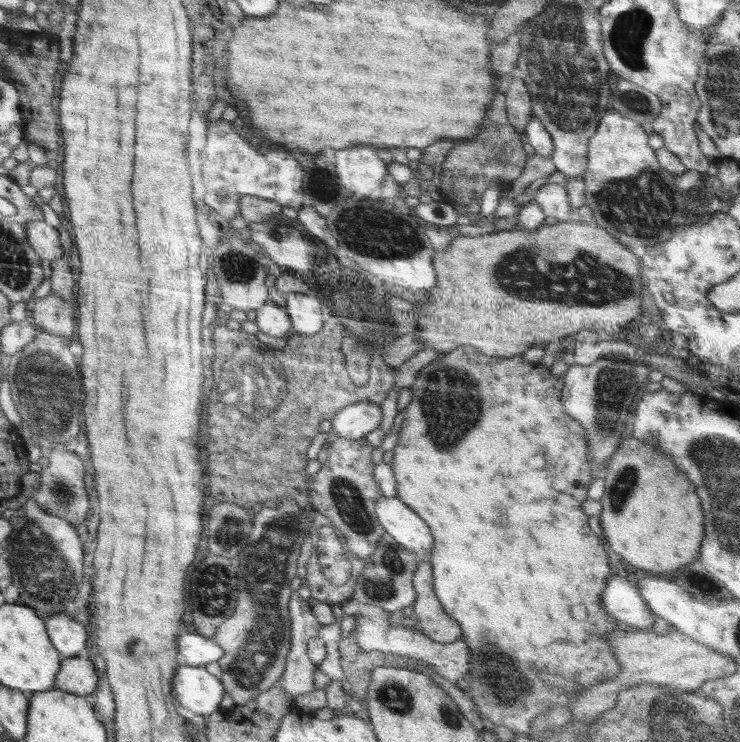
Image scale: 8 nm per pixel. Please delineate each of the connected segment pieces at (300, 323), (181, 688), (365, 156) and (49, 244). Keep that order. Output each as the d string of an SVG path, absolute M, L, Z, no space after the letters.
M290 293L286 298L286 312L297 333L313 335L324 324L326 313L320 309L320 300L314 294Z
M179 665L172 677L174 700L188 712L207 717L221 710L225 690L222 681L212 676L203 666Z
M358 146L358 148L350 148L344 152L336 152L336 172L340 176L338 182L342 182L342 186L348 189L355 195L360 194L360 197L368 197L375 188L382 187L382 182L387 172L387 164L378 157L377 148L370 146Z
M44 220L29 222L25 226L28 244L42 259L54 260L64 255L56 225Z

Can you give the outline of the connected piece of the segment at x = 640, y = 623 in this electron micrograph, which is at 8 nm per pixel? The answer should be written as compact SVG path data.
M610 578L608 580L608 584L602 592L602 606L614 620L624 622L632 628L651 629L652 622L654 622L653 612L639 595L638 588L632 582L624 580L624 578Z

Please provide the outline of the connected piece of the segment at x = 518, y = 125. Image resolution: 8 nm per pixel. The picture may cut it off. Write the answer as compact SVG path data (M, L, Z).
M514 78L505 91L505 108L509 123L519 132L525 132L525 124L532 116L532 101L522 79Z

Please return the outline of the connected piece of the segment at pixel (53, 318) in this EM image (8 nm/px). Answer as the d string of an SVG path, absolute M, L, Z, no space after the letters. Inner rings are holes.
M57 294L36 299L33 306L33 320L42 329L53 335L70 340L74 334L76 305L72 301L62 300Z

